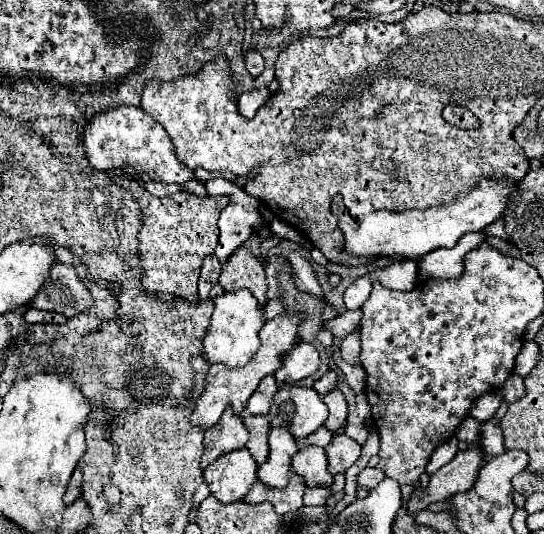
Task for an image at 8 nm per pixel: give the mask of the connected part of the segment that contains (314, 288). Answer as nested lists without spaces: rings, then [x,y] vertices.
[[[285,253],[283,255],[285,259],[289,259],[289,263],[293,265],[293,279],[295,279],[295,285],[299,291],[307,291],[311,295],[317,295],[323,299],[323,291],[321,291],[321,285],[315,277],[315,271],[313,267],[309,265],[309,261],[301,255],[301,253]]]

